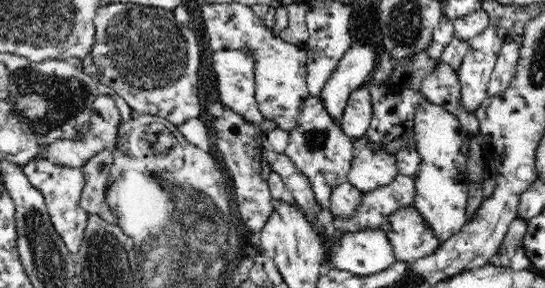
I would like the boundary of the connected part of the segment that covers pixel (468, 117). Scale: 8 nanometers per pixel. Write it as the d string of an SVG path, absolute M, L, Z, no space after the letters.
M440 61L421 84L420 92L431 104L438 104L454 114L469 136L480 132L480 124L475 112L466 112L461 104L461 83L459 74L453 67Z

